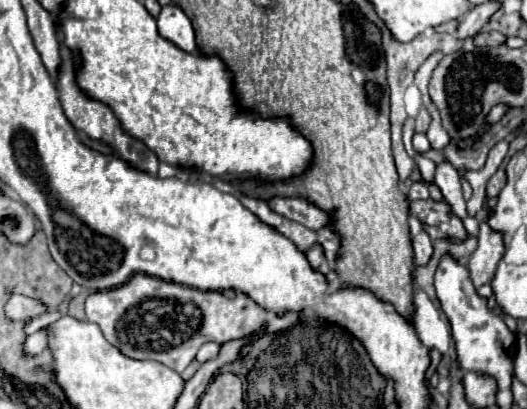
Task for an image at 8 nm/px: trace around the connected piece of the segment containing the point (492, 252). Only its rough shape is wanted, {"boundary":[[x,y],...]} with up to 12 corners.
{"boundary":[[479,225],[479,247],[469,277],[479,297],[491,297],[491,279],[505,249],[501,237]]}

